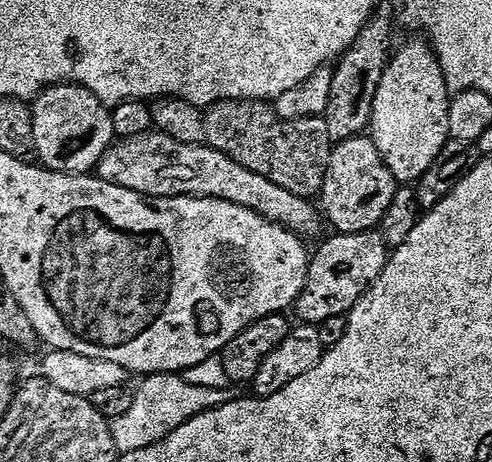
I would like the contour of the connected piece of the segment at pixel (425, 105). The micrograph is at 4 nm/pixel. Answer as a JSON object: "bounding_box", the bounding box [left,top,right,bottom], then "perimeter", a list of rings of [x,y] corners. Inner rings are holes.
{"bounding_box":[370,42,454,185],"perimeter":[[[427,42],[408,43],[398,51],[389,58],[388,68],[378,85],[370,135],[394,173],[397,184],[412,185],[440,162],[449,146],[454,95],[439,56]]]}

